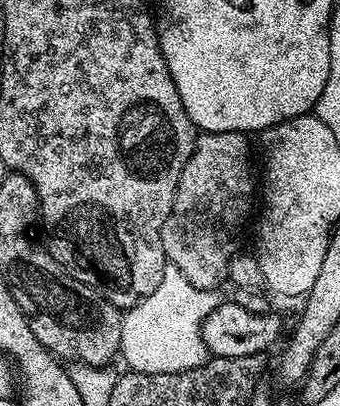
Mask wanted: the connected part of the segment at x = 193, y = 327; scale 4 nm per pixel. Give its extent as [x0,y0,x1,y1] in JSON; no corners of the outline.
[120,264,220,373]

